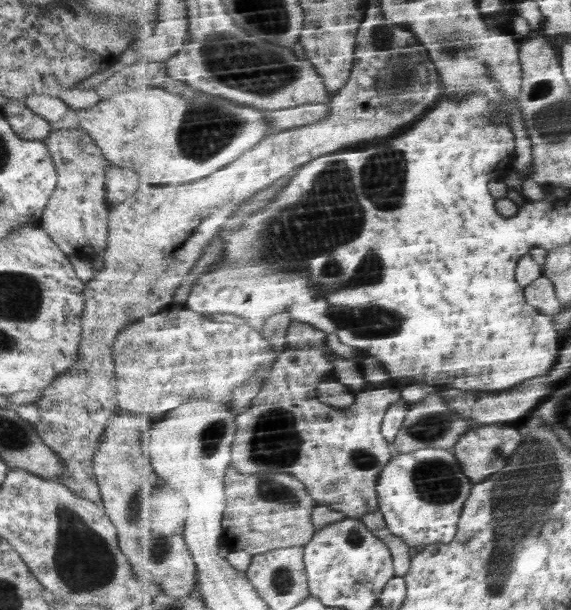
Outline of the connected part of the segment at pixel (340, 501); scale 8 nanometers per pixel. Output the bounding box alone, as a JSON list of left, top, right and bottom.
[233,347,402,519]

